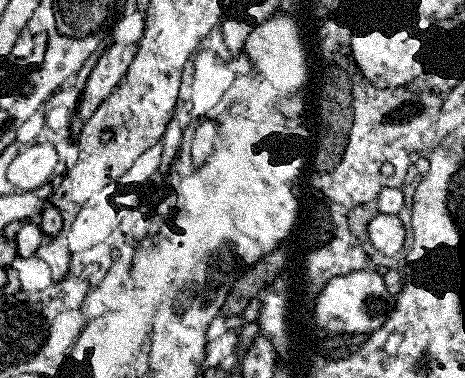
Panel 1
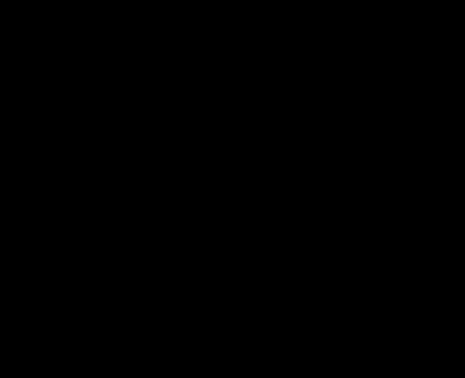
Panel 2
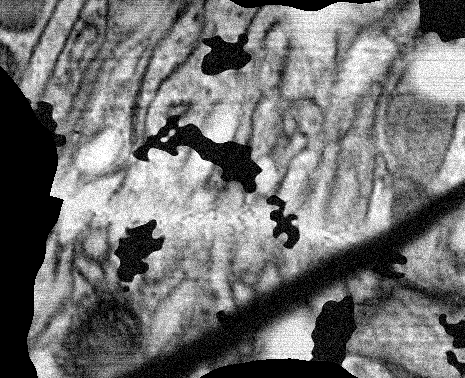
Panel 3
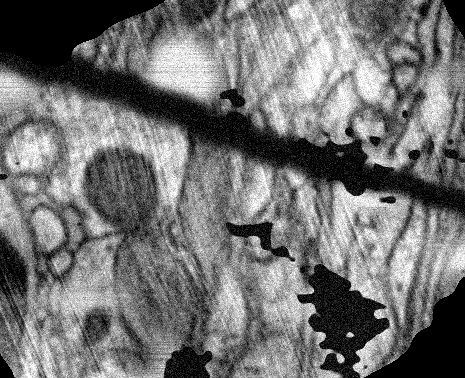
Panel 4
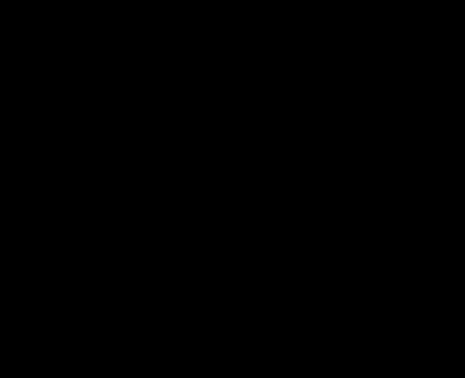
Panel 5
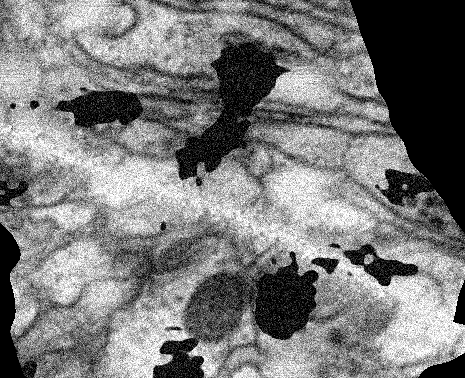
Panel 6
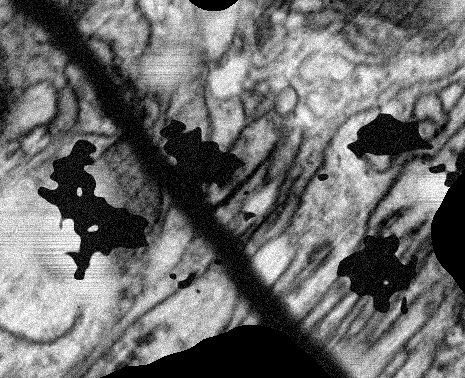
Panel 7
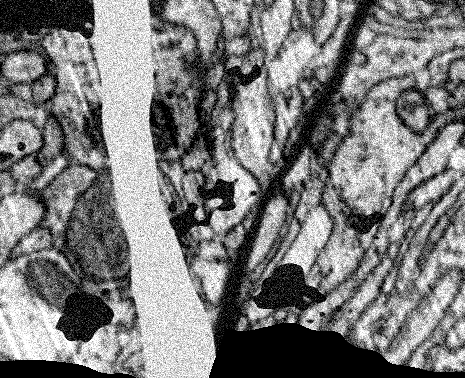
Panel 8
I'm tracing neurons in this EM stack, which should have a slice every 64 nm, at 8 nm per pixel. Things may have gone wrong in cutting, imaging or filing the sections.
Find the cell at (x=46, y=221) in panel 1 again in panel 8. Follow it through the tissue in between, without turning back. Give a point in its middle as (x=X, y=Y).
(x=412, y=110)

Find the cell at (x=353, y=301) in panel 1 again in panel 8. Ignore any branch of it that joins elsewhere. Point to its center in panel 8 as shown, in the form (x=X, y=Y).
(x=26, y=66)

